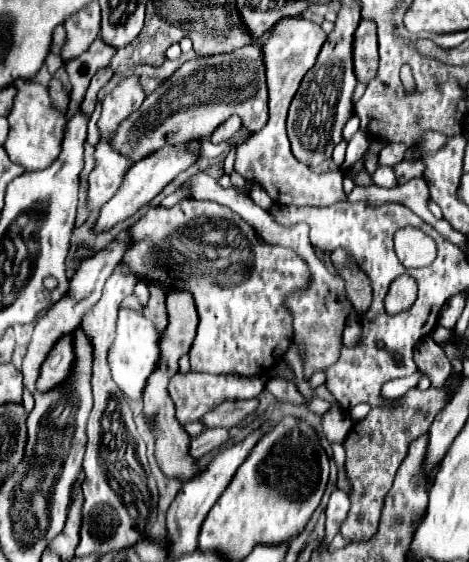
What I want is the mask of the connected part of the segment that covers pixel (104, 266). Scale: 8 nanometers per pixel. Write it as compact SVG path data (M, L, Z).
M125 229L121 231L105 249L101 249L95 257L89 257L81 263L81 267L77 269L75 277L71 279L71 291L59 301L55 303L47 313L45 317L41 317L35 325L35 331L33 331L33 339L29 343L29 349L27 349L27 355L23 359L23 377L25 377L25 385L35 391L35 379L39 375L39 367L41 363L45 361L47 353L51 351L53 343L63 335L63 333L71 333L73 329L79 327L83 315L101 299L101 291L103 291L103 285L107 281L107 277L111 275L111 271L115 269L115 265L121 261L121 257L125 255L125 251L131 247L131 229Z

